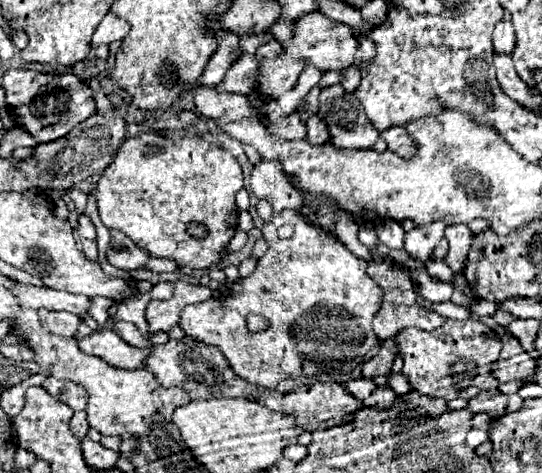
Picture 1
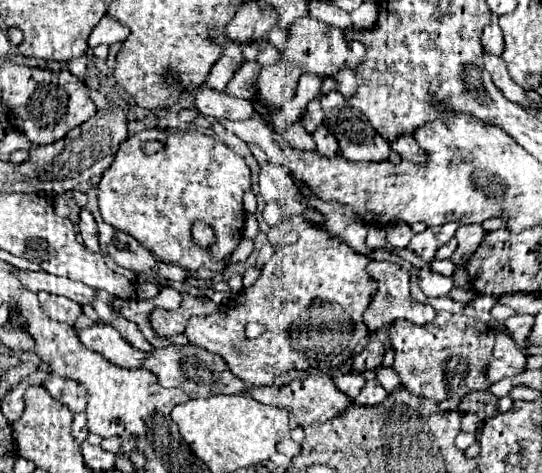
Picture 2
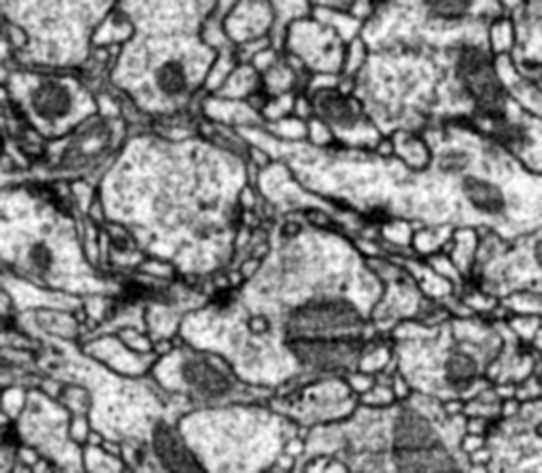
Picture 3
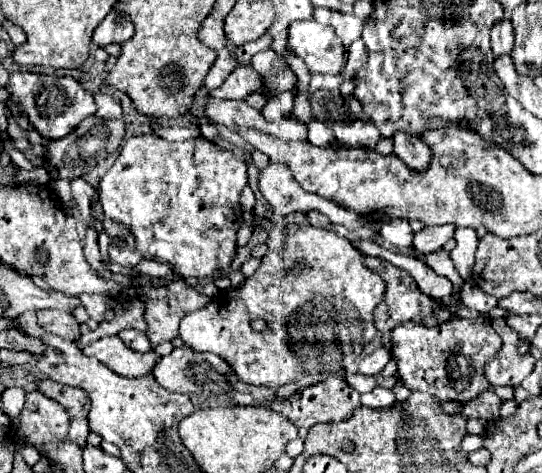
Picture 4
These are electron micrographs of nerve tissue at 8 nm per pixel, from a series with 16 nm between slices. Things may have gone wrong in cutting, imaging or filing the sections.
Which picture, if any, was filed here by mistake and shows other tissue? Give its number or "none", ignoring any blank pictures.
none

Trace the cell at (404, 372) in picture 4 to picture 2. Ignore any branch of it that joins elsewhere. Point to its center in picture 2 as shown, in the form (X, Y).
(447, 360)

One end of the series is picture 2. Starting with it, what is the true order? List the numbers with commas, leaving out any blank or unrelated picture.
2, 1, 3, 4

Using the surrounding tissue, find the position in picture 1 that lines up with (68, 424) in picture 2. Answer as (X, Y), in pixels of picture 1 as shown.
(68, 418)

